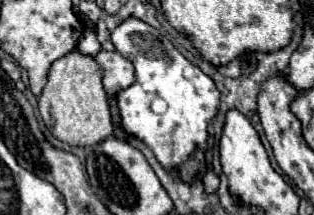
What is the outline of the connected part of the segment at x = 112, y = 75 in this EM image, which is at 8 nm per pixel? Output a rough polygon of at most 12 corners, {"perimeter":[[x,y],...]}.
{"perimeter":[[101,50],[95,60],[103,70],[109,96],[135,82],[133,64],[119,52]]}

